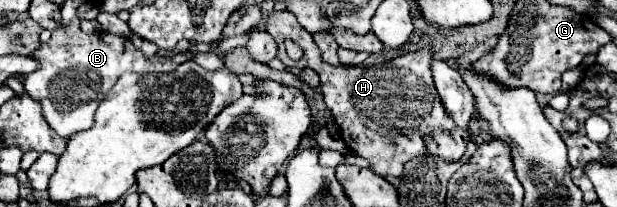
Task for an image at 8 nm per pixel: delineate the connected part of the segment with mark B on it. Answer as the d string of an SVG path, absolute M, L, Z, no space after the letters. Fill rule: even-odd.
M75 17L67 29L53 31L51 39L47 43L43 43L41 49L33 55L41 63L41 69L35 71L35 73L23 75L23 85L25 85L25 91L29 93L29 97L35 99L43 107L43 117L53 127L53 131L57 135L61 135L63 139L69 139L73 133L85 131L85 129L89 129L89 127L95 125L95 109L97 109L99 101L105 99L105 95L111 91L111 87L117 83L117 79L123 73L131 71L131 73L139 73L141 75L141 73L151 73L151 71L173 71L179 63L187 61L193 53L195 51L191 47L189 53L173 55L173 57L157 55L155 59L149 61L149 59L145 59L141 55L141 51L137 51L133 47L133 43L127 37L111 35L111 33L105 33L105 31L99 31L99 33L93 33L93 35L83 33L81 27L79 27L79 17Z

